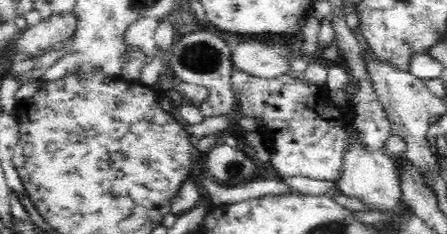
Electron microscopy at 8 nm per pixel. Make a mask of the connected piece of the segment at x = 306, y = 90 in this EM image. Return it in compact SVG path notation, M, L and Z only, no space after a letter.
M234 68L231 86L241 114L254 115L262 122L259 132L269 143L271 166L278 172L279 178L307 176L315 180L339 180L342 158L350 137L347 124L356 118L352 100L359 85L355 79L350 78L347 83L349 98L345 105L331 105L325 87L309 83L304 76L297 79L288 73L261 78Z

